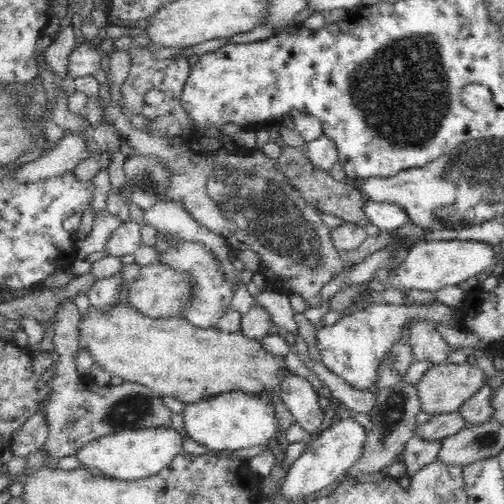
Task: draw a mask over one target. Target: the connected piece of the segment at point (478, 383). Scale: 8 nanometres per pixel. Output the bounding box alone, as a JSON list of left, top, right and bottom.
[418,364,486,418]

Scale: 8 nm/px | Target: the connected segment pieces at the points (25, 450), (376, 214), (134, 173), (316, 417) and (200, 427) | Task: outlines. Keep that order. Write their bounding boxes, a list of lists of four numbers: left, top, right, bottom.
[[10,412,49,456],[366,201,411,232],[116,154,172,211],[280,374,326,432],[182,393,280,451]]

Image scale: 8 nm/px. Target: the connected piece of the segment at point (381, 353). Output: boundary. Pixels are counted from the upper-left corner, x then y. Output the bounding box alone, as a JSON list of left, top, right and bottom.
[317,301,457,389]

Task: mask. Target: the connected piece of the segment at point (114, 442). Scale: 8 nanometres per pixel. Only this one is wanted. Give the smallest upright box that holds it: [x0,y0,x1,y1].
[76,427,186,480]

